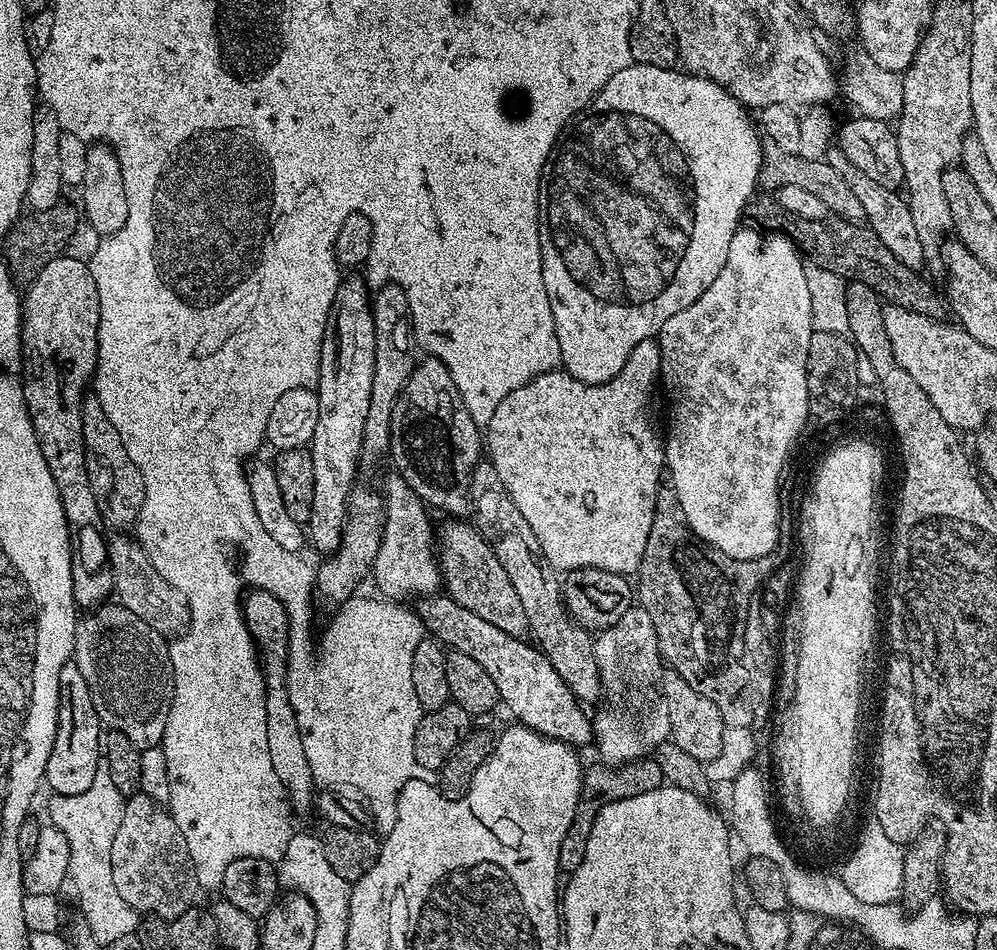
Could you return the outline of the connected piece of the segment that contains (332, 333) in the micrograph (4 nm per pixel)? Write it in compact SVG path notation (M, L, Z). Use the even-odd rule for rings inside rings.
M345 275L334 294L326 330L320 351L320 374L316 377L314 391L318 398L318 423L314 426L314 438L310 445L314 462L314 506L310 506L310 518L306 536L320 554L331 554L342 542L344 524L348 521L348 501L357 483L356 467L361 467L362 430L366 430L366 414L370 414L370 386L374 386L374 318L372 296L365 277Z

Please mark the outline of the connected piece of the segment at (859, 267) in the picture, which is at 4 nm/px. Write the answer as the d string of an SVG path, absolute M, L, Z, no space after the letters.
M753 194L744 204L744 216L752 219L749 221L761 230L785 236L802 253L808 264L822 266L822 270L834 270L834 274L838 274L846 282L870 286L870 290L874 290L885 305L893 304L931 320L945 319L946 304L941 293L939 296L935 286L930 281L923 280L917 269L902 266L902 262L898 262L898 258L894 258L894 254L890 254L890 250L882 246L878 234L874 234L871 228L841 219L835 221L836 228L831 228L824 220L798 218L798 214L782 210L772 194Z

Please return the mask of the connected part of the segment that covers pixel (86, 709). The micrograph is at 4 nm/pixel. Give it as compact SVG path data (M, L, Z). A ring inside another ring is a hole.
M87 691L60 693L60 709L58 710L58 722L56 723L56 737L50 758L46 762L43 783L48 784L51 790L58 796L69 796L70 794L82 794L90 790L90 782L94 782L94 774L98 766L102 763L102 725L98 714L92 711L92 699L88 696Z

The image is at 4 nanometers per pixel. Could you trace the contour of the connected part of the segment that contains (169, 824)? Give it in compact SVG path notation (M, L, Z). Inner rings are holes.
M144 795L129 796L124 802L122 822L118 822L118 834L114 834L114 846L110 846L114 886L122 902L129 904L138 914L173 920L197 903L196 875L190 850L186 850L186 838L182 838L182 830L178 830L178 822L174 822L167 807L160 805L159 808Z

